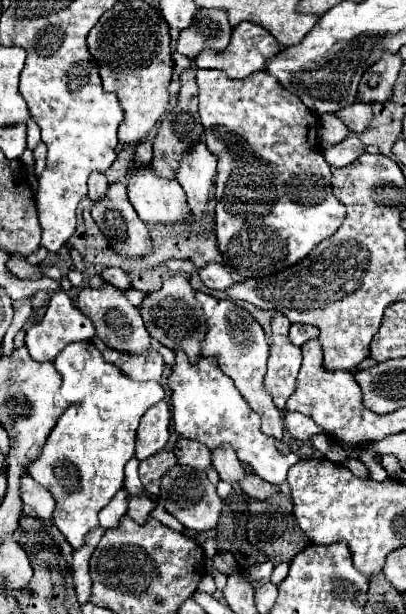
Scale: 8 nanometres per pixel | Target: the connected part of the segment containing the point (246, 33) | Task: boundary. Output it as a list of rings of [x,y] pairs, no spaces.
[[[241,22],[239,26],[233,28],[231,44],[229,44],[229,48],[225,48],[225,52],[215,54],[215,52],[209,52],[207,50],[207,52],[203,52],[203,56],[199,56],[195,60],[195,64],[199,68],[215,68],[215,70],[221,70],[229,78],[245,78],[251,72],[265,70],[267,60],[273,58],[273,56],[277,56],[277,52],[281,52],[281,46],[279,46],[279,42],[265,28],[261,28],[261,26],[253,24],[253,22]]]

